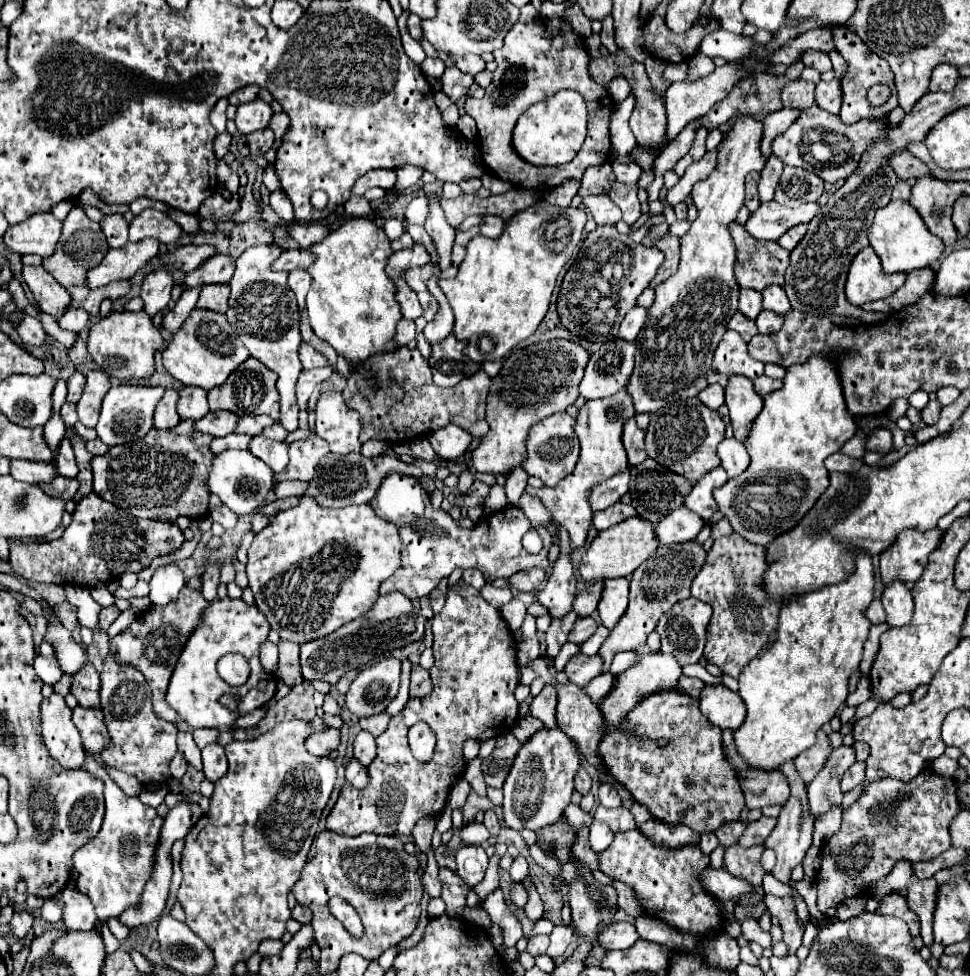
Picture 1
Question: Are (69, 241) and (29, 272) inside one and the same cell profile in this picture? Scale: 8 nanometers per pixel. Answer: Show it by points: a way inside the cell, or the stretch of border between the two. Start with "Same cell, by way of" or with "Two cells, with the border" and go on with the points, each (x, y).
Two cells, with the border (43, 265), (46, 272), (49, 272), (68, 290), (71, 296), (71, 306)

